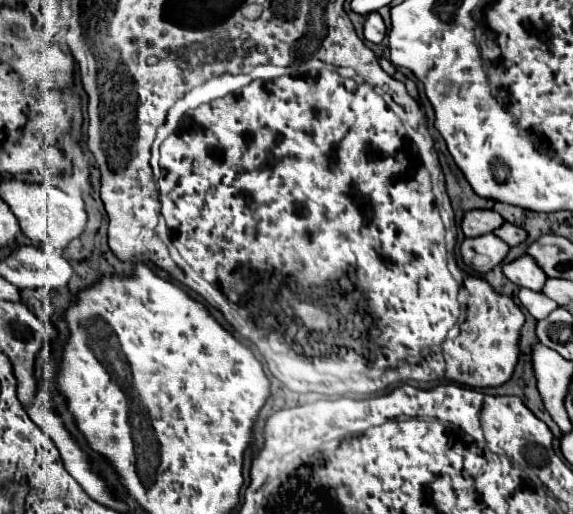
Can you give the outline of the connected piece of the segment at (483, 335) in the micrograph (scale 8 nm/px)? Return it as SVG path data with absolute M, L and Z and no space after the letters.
M467 277L467 281L463 281L463 287L469 291L467 315L465 321L461 323L459 337L453 341L453 349L443 349L445 359L443 379L473 389L503 385L517 365L519 357L517 341L525 317L509 297L495 293L489 287L489 283L485 283L479 277Z

